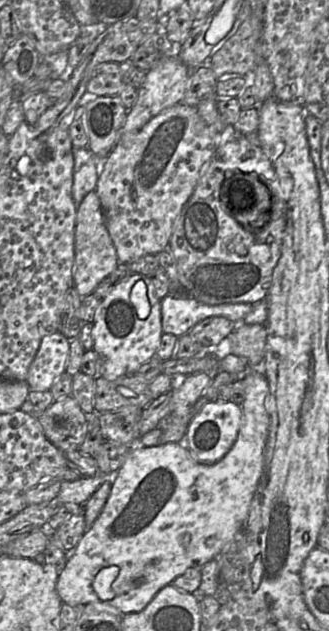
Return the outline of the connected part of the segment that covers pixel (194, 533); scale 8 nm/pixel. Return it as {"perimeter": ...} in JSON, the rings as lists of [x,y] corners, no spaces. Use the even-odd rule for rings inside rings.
{"perimeter":[[[263,363],[261,366],[249,366],[244,376],[246,376],[246,395],[241,404],[241,424],[238,435],[229,452],[216,463],[202,464],[197,462],[190,451],[187,448],[181,447],[178,443],[166,443],[150,447],[140,446],[138,444],[132,448],[123,465],[114,474],[111,492],[100,515],[95,522],[86,529],[75,547],[75,553],[67,559],[64,568],[59,572],[56,591],[62,603],[71,606],[99,603],[117,608],[120,611],[120,615],[140,612],[149,604],[160,589],[172,584],[174,579],[183,574],[188,568],[202,567],[206,562],[218,558],[220,552],[233,539],[236,533],[244,531],[250,506],[263,471],[265,444],[270,423],[270,418],[266,410],[266,397],[269,393],[269,385],[263,374]]]}

